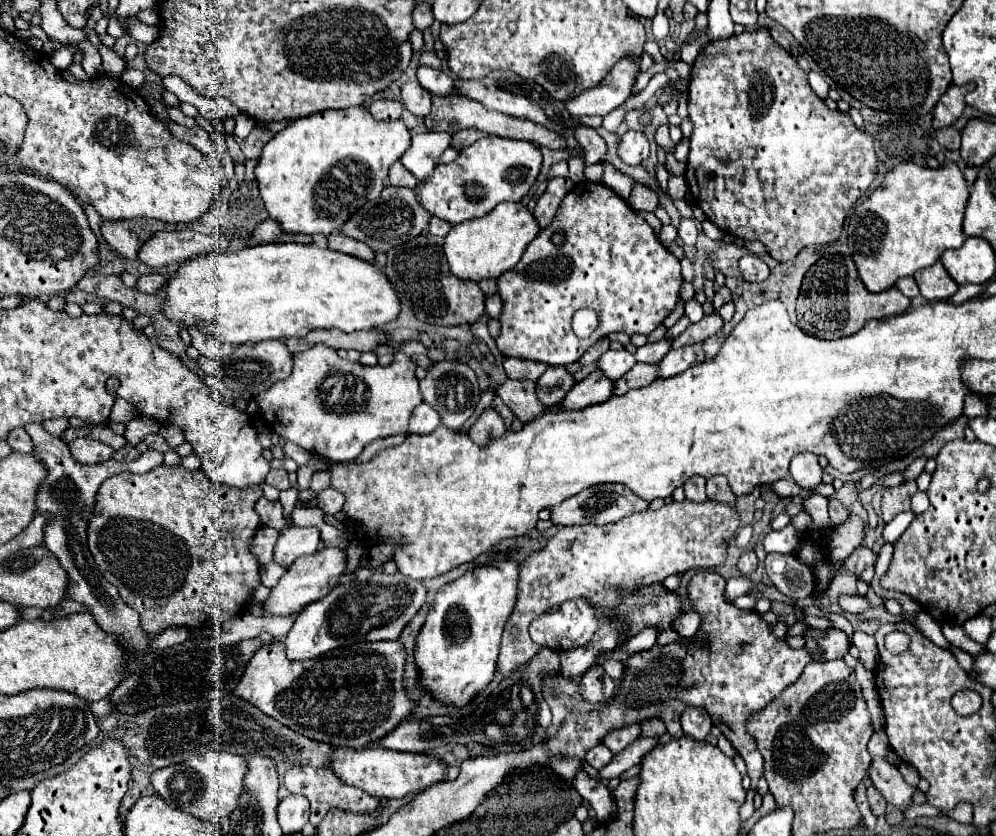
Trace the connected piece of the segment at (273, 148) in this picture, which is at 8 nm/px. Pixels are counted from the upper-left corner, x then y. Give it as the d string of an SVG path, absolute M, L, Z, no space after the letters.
M363 106L349 110L325 110L321 114L309 114L309 118L289 122L263 146L261 160L255 166L259 194L269 218L279 222L281 230L289 234L329 236L333 230L339 230L357 208L381 194L389 166L403 156L409 144L411 134L403 120L379 122Z

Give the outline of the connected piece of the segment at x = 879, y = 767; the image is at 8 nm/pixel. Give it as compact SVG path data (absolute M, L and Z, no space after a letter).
M873 758L867 776L871 778L873 786L885 796L889 804L895 804L901 808L911 802L911 794L915 792L915 788L903 780L899 770L891 766L887 758Z

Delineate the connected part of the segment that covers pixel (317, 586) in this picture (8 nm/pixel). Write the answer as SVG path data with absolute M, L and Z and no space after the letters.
M327 546L315 554L297 558L297 562L283 574L277 586L271 588L271 594L265 600L265 614L287 616L287 614L303 610L311 602L325 598L333 590L333 586L337 586L339 576L345 572L345 566L347 566L347 550L341 550L337 546Z

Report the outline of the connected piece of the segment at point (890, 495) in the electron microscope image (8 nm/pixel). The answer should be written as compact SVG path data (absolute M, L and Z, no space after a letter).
M915 480L903 482L893 488L885 488L883 500L881 500L881 518L889 522L895 514L905 512L911 508L911 496L917 492Z

